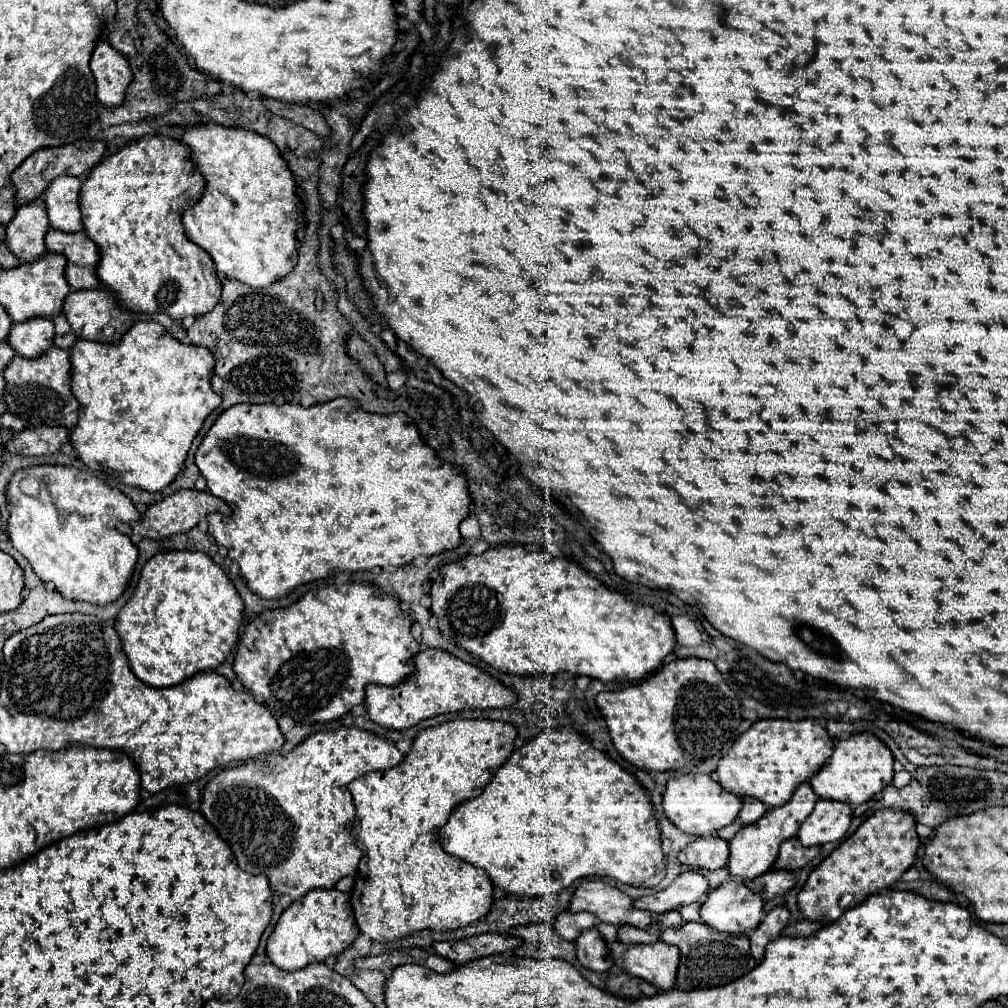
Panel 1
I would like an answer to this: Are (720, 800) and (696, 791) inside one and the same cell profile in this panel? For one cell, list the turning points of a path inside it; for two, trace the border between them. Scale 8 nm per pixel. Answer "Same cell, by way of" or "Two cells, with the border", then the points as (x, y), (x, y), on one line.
Same cell, by way of (703, 800)

